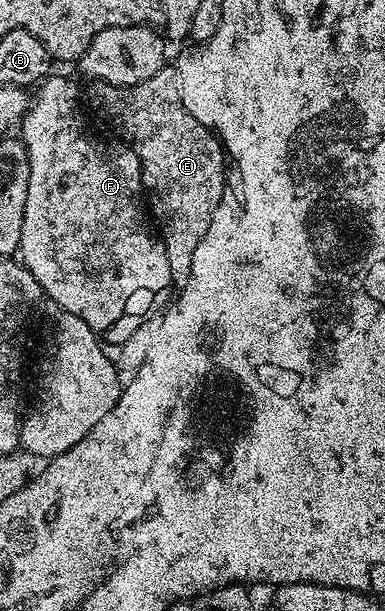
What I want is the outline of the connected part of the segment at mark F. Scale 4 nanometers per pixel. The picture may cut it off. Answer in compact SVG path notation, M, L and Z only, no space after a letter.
M48 76L38 86L39 98L30 102L21 122L21 140L29 155L31 174L18 252L23 253L22 264L35 276L44 294L50 300L52 297L62 312L85 319L104 342L112 341L112 346L118 347L154 314L151 313L154 309L162 310L172 296L167 246L147 222L149 213L145 208L139 156L126 143L103 142L91 137L79 110L78 87L55 76Z

